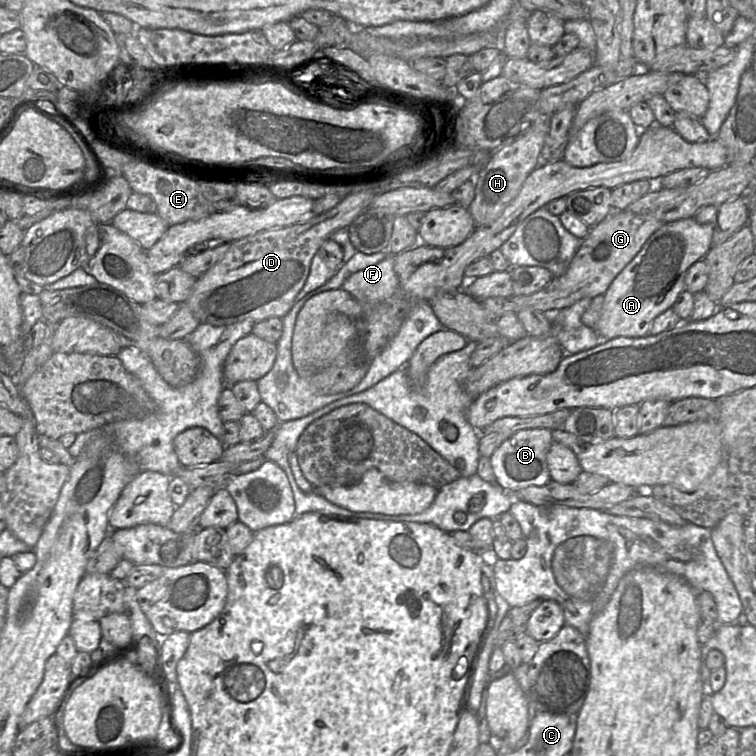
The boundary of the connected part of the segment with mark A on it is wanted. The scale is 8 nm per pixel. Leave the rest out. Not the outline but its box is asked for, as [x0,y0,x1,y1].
[595,217,713,339]

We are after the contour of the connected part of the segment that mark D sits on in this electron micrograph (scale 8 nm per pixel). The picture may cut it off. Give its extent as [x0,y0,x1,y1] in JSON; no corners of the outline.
[184,191,376,325]

